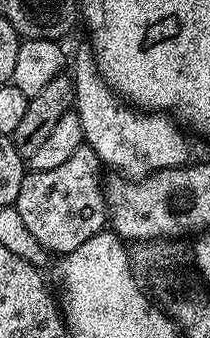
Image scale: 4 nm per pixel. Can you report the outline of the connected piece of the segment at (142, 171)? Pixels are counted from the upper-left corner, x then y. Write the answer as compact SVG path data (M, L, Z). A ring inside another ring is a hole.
M82 44L71 58L73 100L77 115L83 120L85 145L90 146L106 167L126 178L145 178L157 170L184 166L190 161L189 146L181 135L182 127L170 115L139 110L129 105L103 80L93 55L93 47Z

